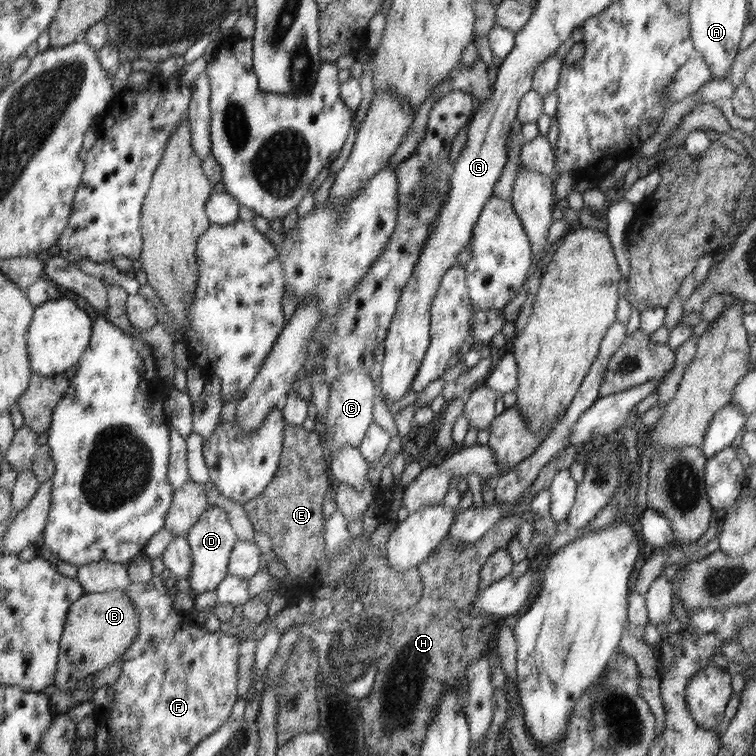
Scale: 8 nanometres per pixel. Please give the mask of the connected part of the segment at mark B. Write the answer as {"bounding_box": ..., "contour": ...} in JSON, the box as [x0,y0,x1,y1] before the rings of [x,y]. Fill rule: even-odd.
{"bounding_box":[54,590,139,690],"contour":[[[125,590],[88,593],[71,604],[60,642],[59,669],[54,686],[60,690],[75,688],[77,681],[110,667],[119,656],[127,654],[136,642],[139,609]]]}

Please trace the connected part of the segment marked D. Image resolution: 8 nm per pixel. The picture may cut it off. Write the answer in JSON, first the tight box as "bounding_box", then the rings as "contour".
{"bounding_box":[186,505,238,595],"contour":[[[212,505],[204,511],[203,518],[200,518],[186,535],[192,552],[192,571],[188,575],[190,588],[197,595],[214,590],[230,574],[231,552],[235,548],[234,544],[238,543],[236,532],[228,522],[228,514],[220,506]]]}

